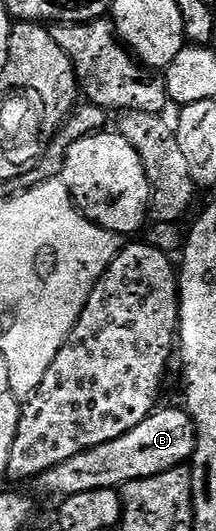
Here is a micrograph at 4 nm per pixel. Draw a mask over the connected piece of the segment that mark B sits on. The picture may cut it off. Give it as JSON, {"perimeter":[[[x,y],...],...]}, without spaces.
{"perimeter":[[[177,407],[154,410],[142,423],[135,425],[135,429],[123,433],[123,437],[115,437],[115,441],[107,441],[107,445],[95,445],[95,449],[87,449],[71,457],[71,461],[63,461],[63,465],[44,471],[37,476],[36,486],[56,497],[87,493],[91,489],[120,489],[127,482],[155,477],[167,473],[167,469],[188,464],[197,444],[197,430],[189,412]]]}

